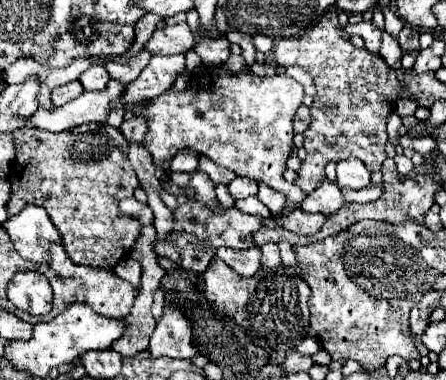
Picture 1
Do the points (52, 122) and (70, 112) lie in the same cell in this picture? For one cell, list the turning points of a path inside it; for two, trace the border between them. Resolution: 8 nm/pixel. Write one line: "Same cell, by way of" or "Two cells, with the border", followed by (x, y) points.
Same cell, by way of (61, 119)

